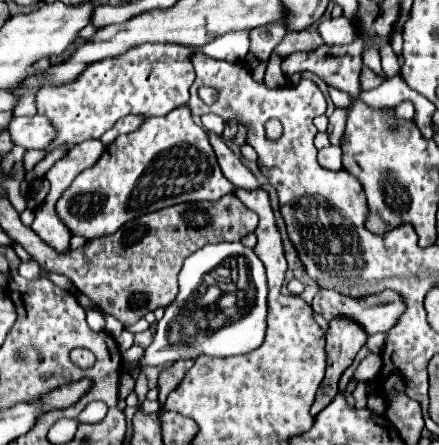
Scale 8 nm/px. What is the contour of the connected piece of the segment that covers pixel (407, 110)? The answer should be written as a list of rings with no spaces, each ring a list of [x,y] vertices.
[[[403,102],[403,104],[399,104],[399,106],[393,108],[393,116],[397,120],[409,120],[411,122],[415,118],[415,108],[413,108],[411,102]]]

